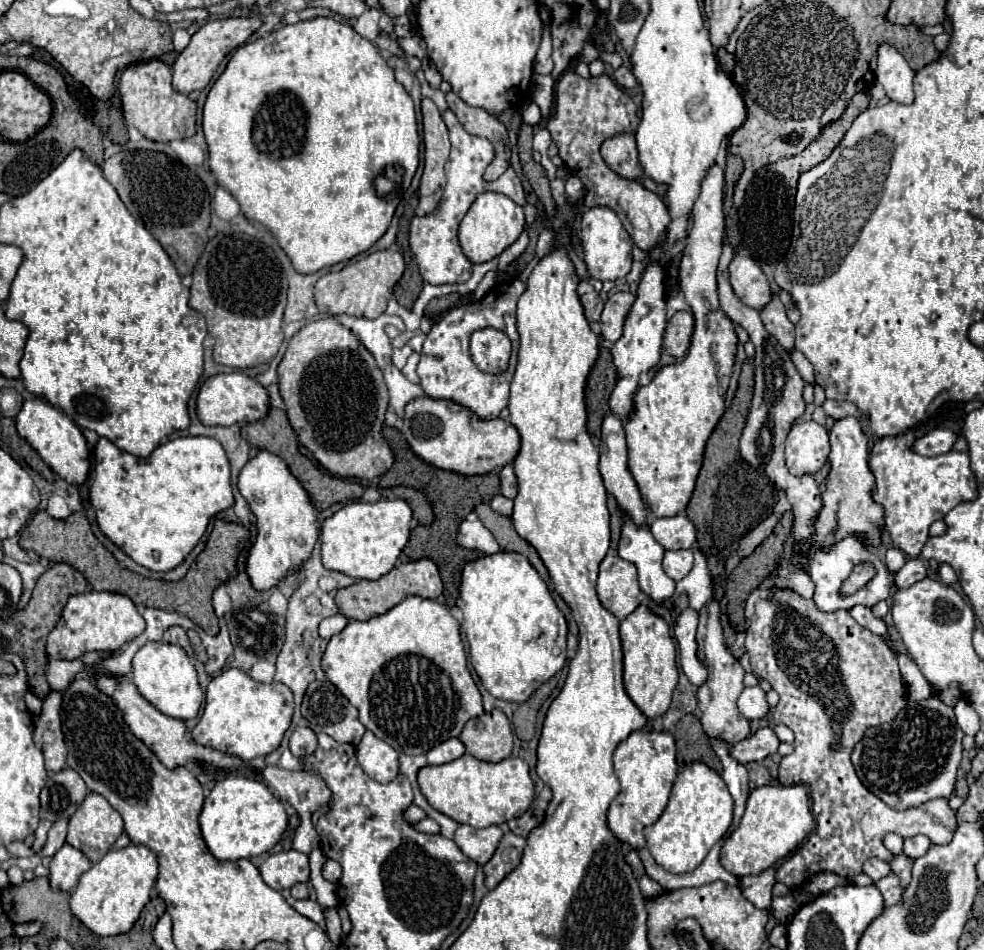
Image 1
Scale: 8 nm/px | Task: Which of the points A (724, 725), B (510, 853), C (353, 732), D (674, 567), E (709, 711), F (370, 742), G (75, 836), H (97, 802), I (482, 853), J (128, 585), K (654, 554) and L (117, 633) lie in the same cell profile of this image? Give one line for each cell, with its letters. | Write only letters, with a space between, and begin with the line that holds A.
A E
B
C
D
F
G H
I
J
K
L

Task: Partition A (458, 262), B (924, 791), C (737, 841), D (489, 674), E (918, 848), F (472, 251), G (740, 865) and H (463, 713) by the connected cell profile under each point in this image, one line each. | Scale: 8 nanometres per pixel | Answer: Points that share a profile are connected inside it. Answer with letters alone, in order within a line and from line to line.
A
B
C G
D
E
F
H

